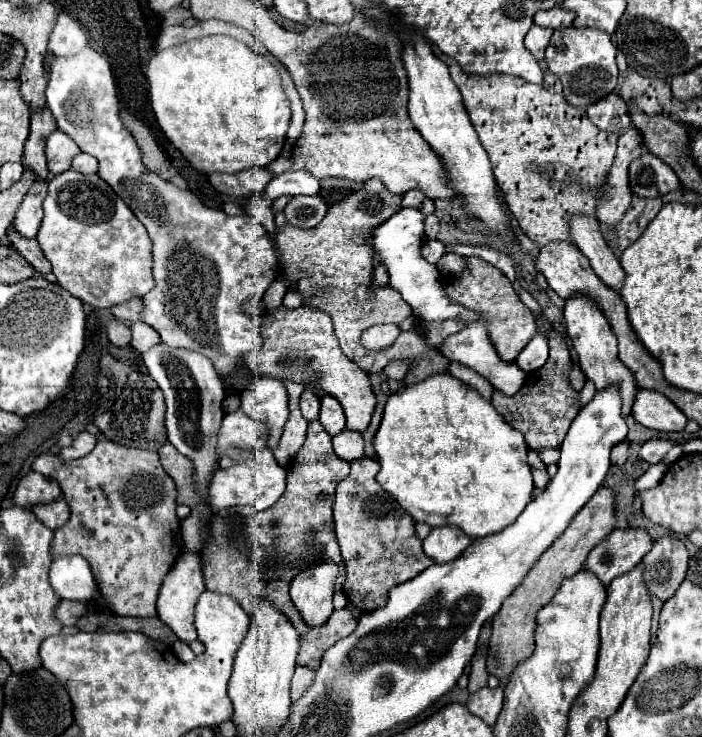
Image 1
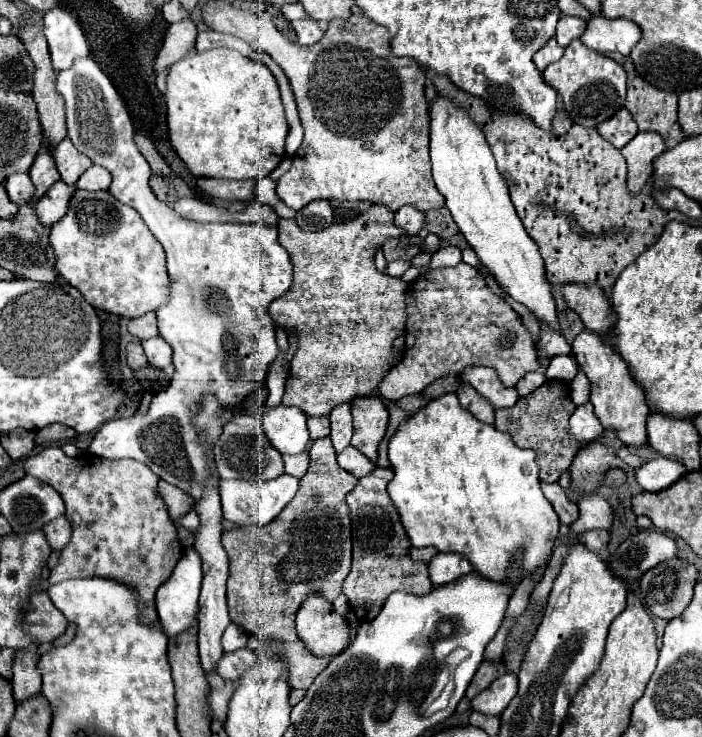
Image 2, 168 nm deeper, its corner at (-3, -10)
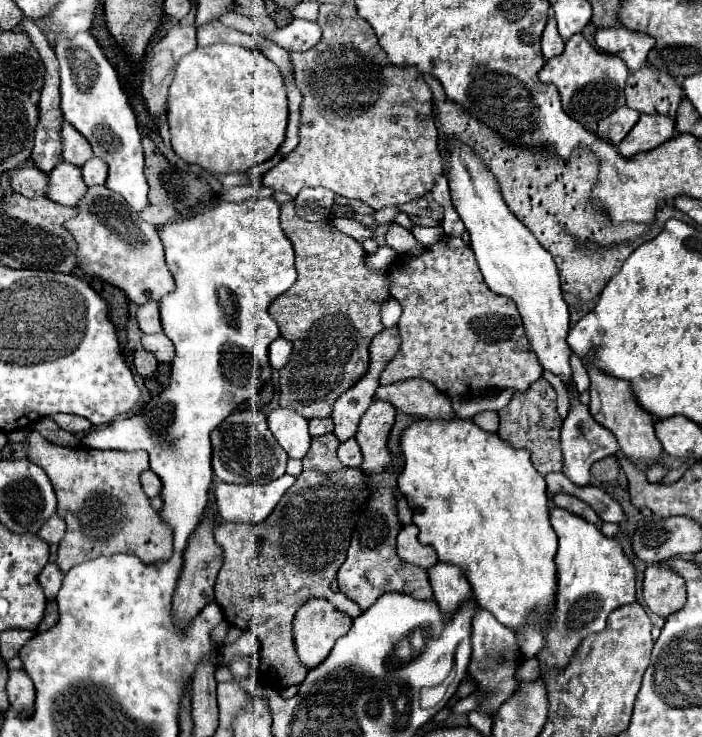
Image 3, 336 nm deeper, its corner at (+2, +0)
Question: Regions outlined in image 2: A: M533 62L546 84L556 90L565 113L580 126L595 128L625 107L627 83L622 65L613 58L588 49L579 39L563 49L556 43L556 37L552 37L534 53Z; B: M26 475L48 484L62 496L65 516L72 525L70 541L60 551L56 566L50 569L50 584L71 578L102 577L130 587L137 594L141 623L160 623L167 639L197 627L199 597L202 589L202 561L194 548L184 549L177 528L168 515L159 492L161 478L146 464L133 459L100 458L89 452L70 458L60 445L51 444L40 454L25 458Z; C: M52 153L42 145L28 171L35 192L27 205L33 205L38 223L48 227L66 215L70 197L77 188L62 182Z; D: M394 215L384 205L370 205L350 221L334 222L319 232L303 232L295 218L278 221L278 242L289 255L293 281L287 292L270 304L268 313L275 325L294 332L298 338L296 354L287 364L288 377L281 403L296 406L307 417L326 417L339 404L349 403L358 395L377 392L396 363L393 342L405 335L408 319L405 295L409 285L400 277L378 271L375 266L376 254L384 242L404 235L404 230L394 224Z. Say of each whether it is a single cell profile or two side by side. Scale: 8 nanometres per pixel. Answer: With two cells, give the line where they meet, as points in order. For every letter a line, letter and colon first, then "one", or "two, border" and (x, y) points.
A: two, border (564, 49), (558, 59), (550, 62), (540, 72)
B: two, border (184, 549), (167, 580), (155, 591), (154, 607), (158, 621)
C: two, border (60, 179), (46, 191), (33, 205)
D: one

